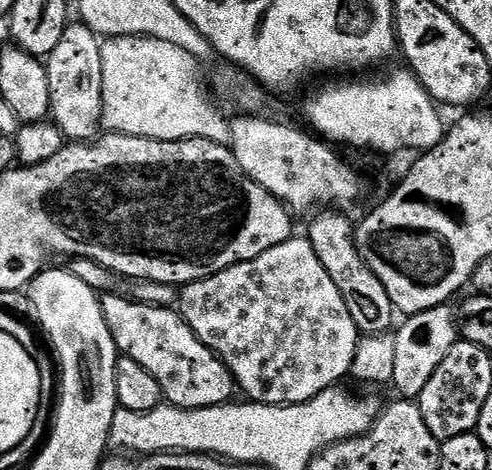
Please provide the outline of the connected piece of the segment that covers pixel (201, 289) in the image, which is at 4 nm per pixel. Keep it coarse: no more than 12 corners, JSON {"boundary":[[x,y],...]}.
{"boundary":[[310,239],[178,292],[250,402],[304,403],[361,338]]}

